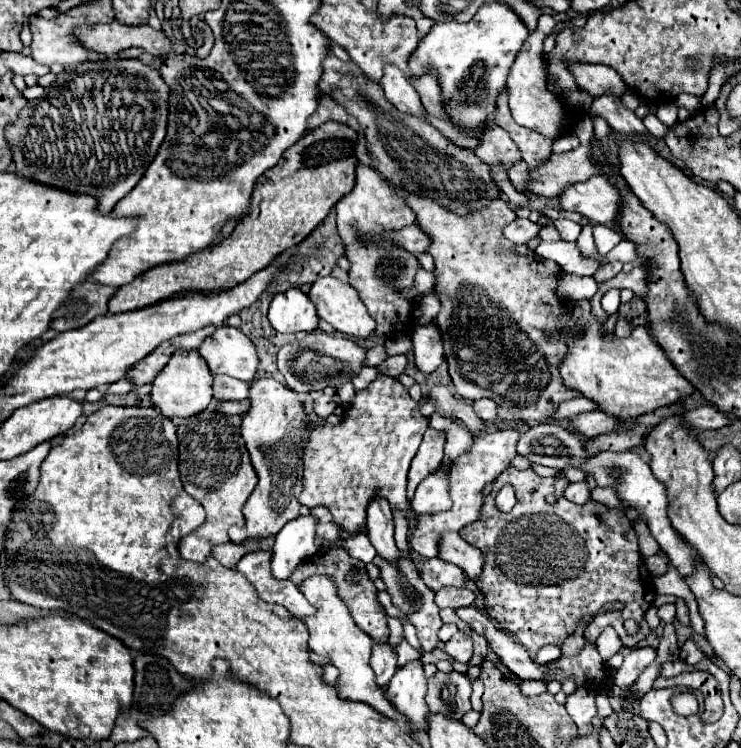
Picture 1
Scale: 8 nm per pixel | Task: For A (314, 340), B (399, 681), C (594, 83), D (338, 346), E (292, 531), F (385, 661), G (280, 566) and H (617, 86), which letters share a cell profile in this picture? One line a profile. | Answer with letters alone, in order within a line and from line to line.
A D
B
C H
E G
F

